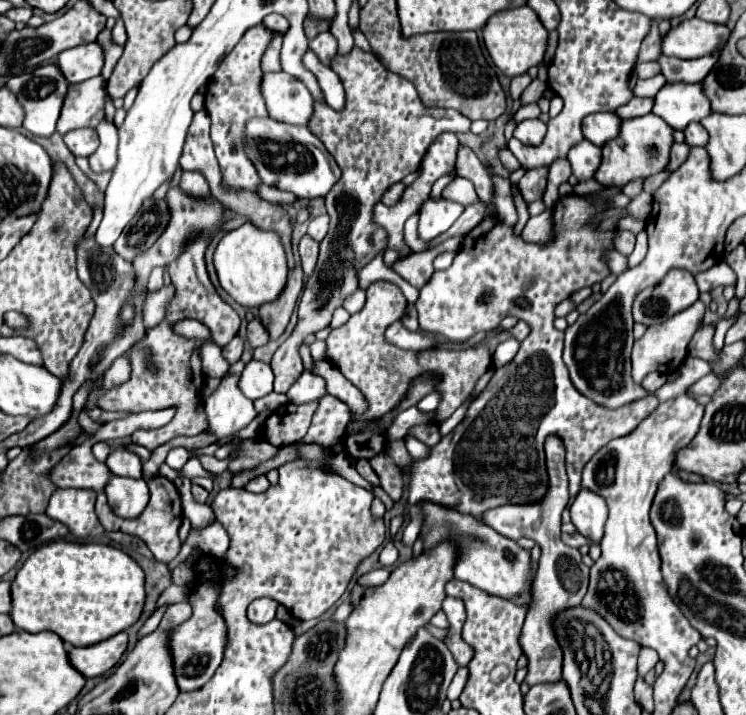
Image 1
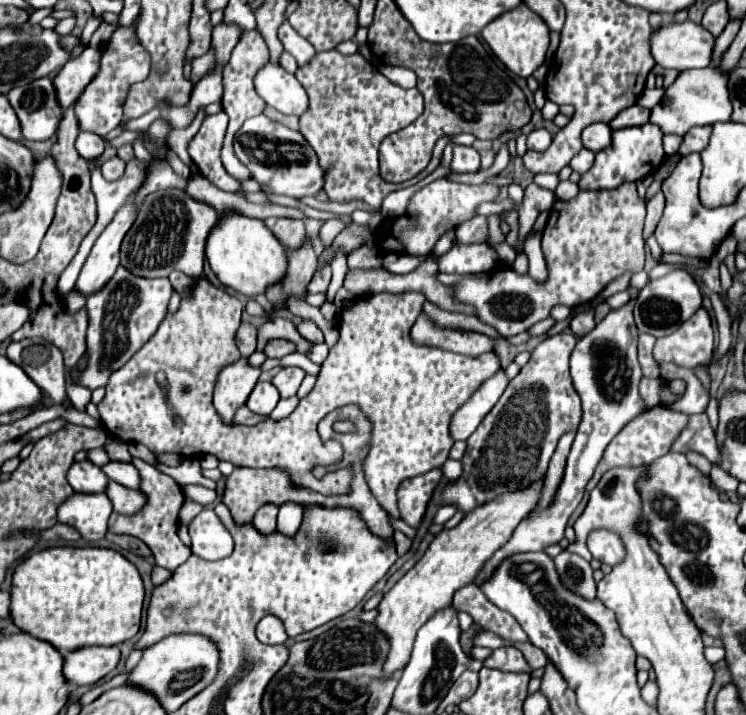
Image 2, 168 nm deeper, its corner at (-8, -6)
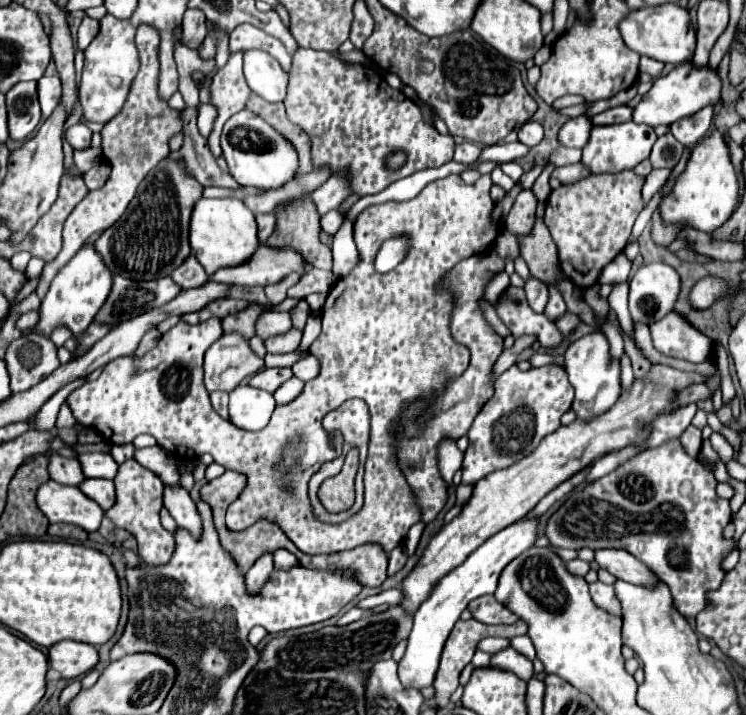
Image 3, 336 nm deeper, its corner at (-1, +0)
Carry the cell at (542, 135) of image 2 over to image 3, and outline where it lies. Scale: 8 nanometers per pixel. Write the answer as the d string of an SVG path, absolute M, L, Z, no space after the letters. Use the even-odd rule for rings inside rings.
M527 121L519 129L519 141L529 145L529 147L535 147L541 139L543 139L543 127L539 123L535 123L535 121Z

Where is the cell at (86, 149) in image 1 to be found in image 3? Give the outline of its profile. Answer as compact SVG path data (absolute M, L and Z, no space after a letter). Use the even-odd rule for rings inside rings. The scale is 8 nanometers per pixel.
M79 121L65 131L65 139L73 149L87 149L91 145L91 129L83 121Z

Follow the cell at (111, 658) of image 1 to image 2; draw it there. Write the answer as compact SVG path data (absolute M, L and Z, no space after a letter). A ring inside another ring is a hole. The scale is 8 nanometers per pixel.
M84 647L64 655L64 677L76 685L94 685L116 669L120 661L118 647Z

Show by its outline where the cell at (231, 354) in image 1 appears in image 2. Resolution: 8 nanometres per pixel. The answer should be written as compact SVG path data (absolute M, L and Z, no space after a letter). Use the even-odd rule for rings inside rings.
M242 323L236 331L236 345L242 357L250 357L256 351L256 327L252 323Z

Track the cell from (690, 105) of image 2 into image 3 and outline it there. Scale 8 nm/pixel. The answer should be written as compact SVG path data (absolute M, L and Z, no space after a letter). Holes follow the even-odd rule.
M687 61L683 65L677 65L669 75L663 75L655 79L653 87L643 95L641 103L633 111L633 121L645 123L651 127L659 125L671 125L683 117L691 117L703 107L719 105L721 103L721 77L717 69L711 69L709 65L695 67L693 61Z

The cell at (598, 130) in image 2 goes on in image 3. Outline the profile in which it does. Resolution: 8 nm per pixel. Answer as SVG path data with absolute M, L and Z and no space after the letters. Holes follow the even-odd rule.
M585 115L575 117L575 119L569 119L569 121L561 127L561 131L559 131L559 143L565 145L565 147L583 149L583 147L589 143L591 129L593 129L593 123L591 123L591 119L585 117Z

